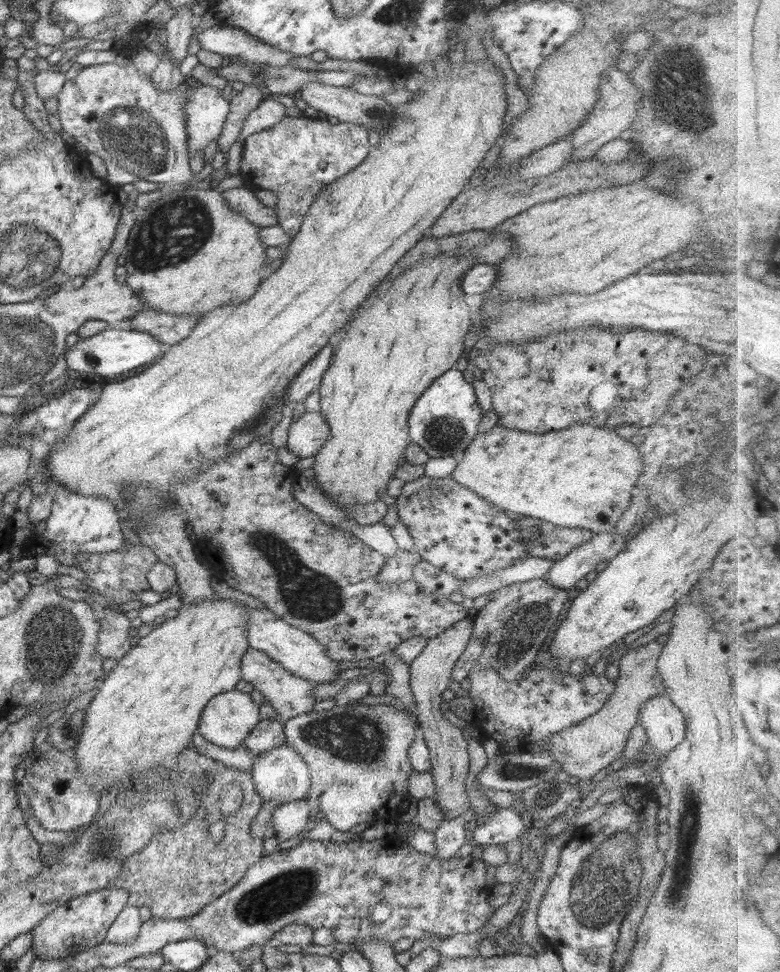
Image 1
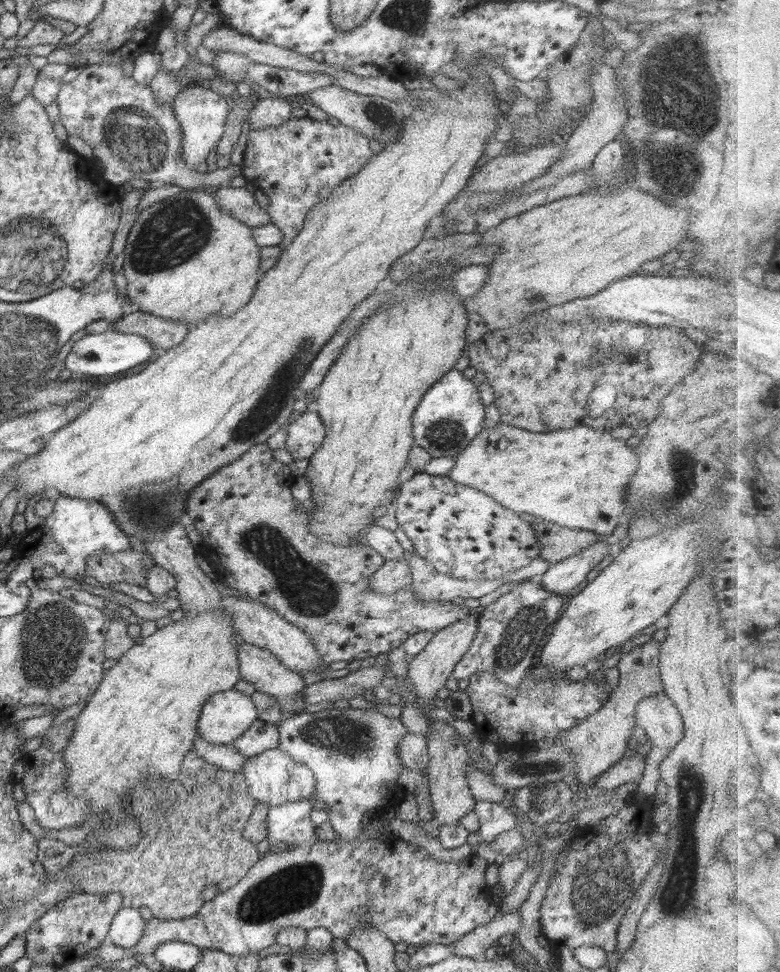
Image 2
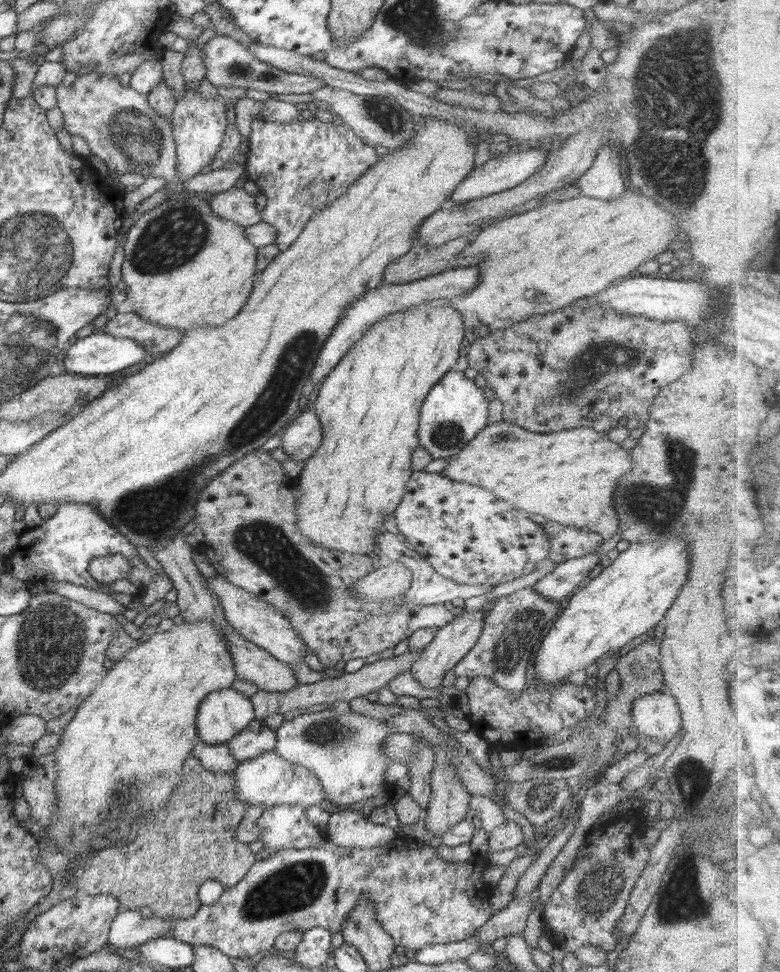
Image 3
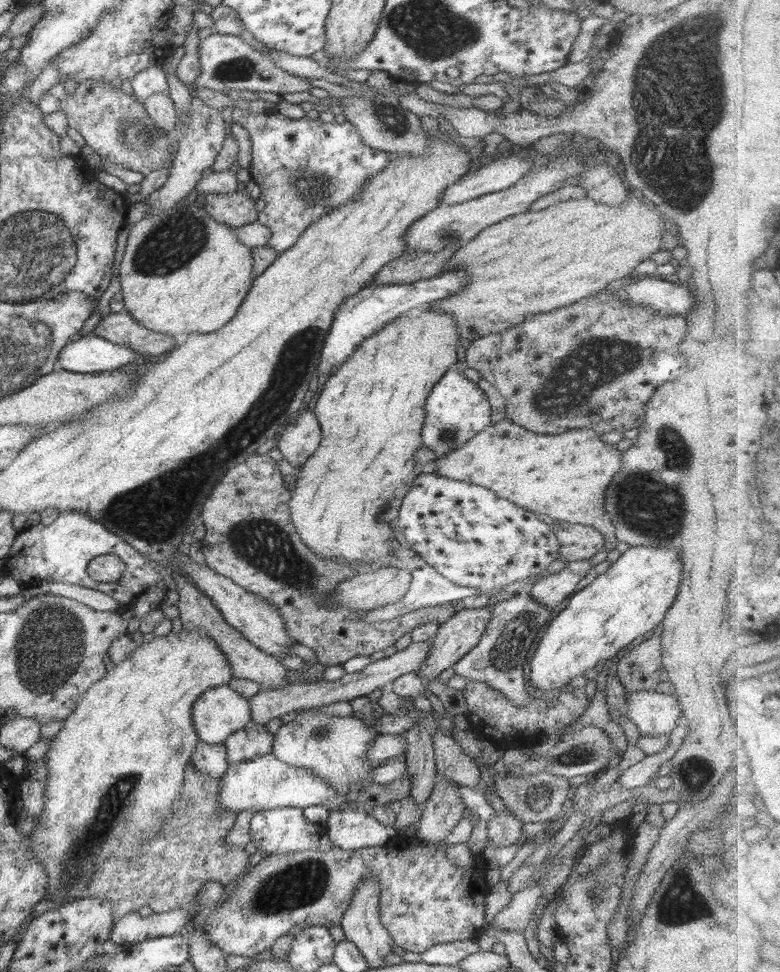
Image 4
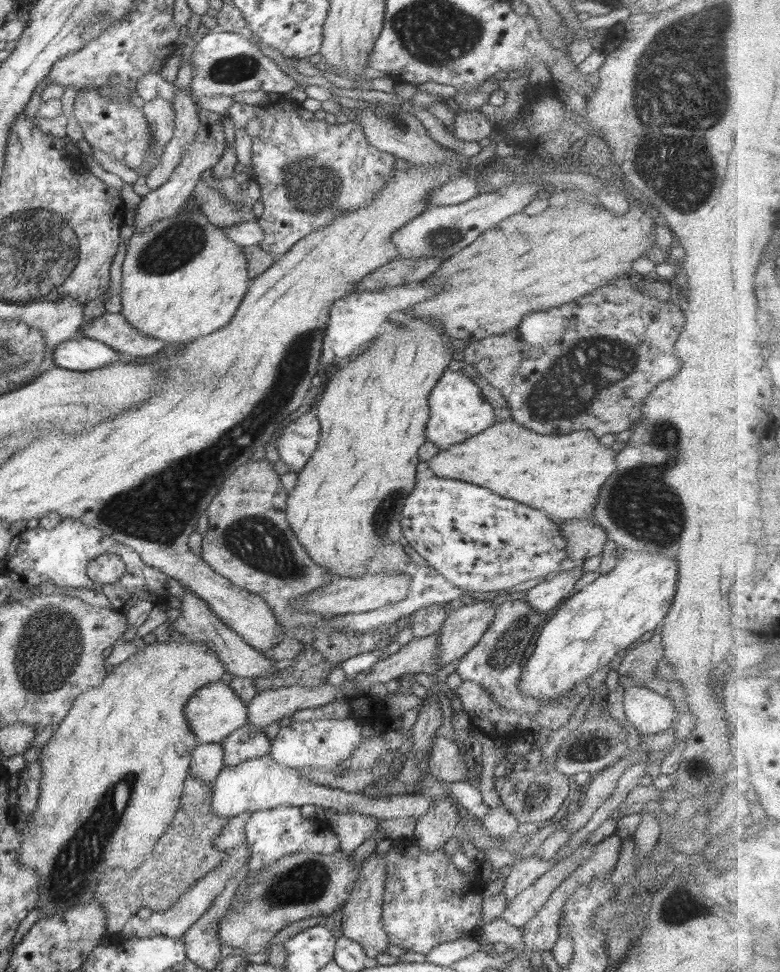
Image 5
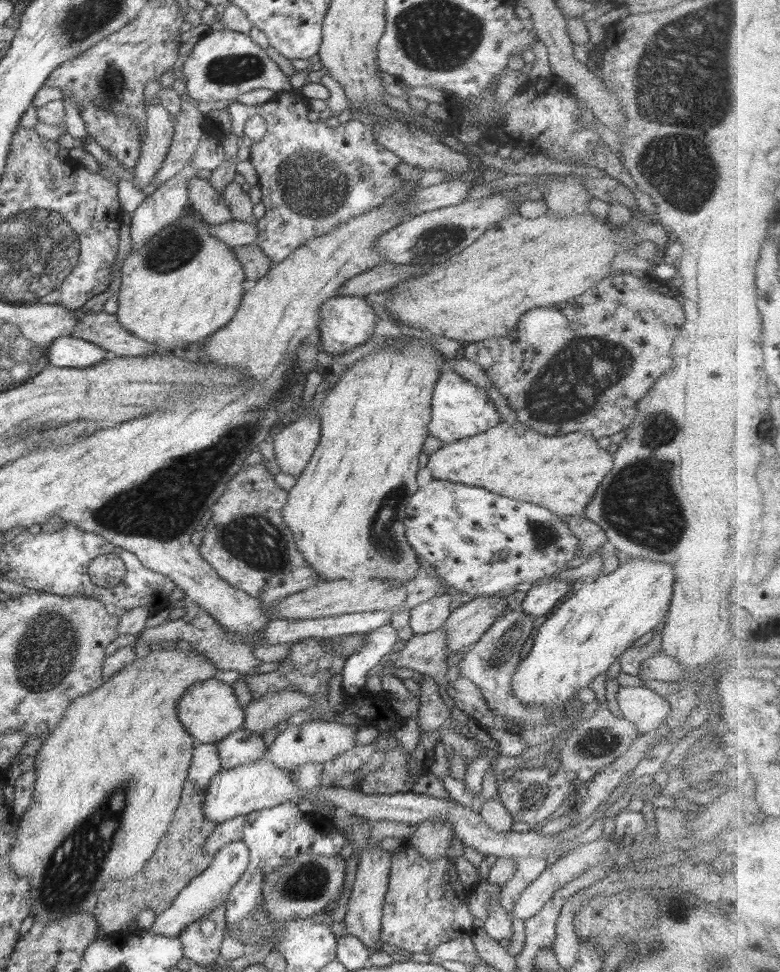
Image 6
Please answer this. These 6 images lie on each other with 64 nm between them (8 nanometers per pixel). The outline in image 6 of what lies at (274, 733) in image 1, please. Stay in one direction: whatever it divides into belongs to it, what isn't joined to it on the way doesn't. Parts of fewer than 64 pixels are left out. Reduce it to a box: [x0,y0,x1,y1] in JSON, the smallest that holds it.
[216,727,267,771]

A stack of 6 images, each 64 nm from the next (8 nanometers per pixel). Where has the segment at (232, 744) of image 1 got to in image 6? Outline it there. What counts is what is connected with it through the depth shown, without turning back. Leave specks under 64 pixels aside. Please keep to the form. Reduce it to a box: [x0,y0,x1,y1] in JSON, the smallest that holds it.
[176,677,244,744]

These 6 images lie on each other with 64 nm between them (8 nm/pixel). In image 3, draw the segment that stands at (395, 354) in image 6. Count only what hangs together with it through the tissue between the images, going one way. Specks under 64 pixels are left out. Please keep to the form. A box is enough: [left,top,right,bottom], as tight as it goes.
[296,299,465,554]

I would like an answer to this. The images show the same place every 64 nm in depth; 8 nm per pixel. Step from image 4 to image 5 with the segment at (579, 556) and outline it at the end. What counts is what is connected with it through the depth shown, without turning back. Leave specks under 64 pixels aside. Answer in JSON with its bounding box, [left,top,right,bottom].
[560,520,608,563]

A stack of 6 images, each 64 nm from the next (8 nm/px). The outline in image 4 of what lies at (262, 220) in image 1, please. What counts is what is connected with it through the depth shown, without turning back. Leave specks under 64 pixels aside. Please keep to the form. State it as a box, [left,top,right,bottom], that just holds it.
[202,190,257,229]

